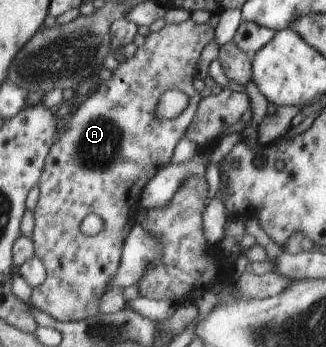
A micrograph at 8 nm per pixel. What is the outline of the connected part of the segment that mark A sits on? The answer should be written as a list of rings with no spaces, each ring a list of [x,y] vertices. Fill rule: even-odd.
[[[191,18],[179,24],[168,23],[160,31],[150,33],[145,38],[144,45],[136,48],[134,56],[126,57],[126,61],[118,64],[117,68],[113,70],[110,80],[103,81],[102,84],[100,83],[96,91],[94,91],[76,112],[68,118],[68,122],[65,120],[64,132],[60,134],[58,142],[52,144],[50,152],[46,157],[44,169],[38,184],[40,188],[38,203],[36,203],[33,210],[35,226],[31,239],[33,242],[34,254],[45,264],[47,270],[47,276],[44,282],[42,282],[39,287],[34,287],[32,289],[29,301],[35,308],[38,308],[38,310],[42,310],[42,312],[49,314],[52,318],[59,321],[79,321],[84,320],[84,318],[96,316],[99,313],[98,306],[100,298],[109,290],[108,284],[112,282],[112,278],[116,276],[118,267],[120,266],[123,242],[126,238],[124,236],[124,228],[128,228],[128,224],[134,220],[134,218],[128,218],[128,216],[130,216],[130,210],[132,210],[132,206],[138,202],[140,194],[143,193],[144,186],[152,180],[152,177],[160,169],[170,163],[176,144],[185,136],[185,132],[188,130],[190,124],[192,124],[192,119],[196,116],[196,111],[202,98],[198,90],[194,89],[192,81],[195,78],[196,64],[198,64],[198,60],[200,60],[202,49],[214,36],[215,28],[212,28],[208,22],[205,24],[196,24]],[[167,90],[180,90],[180,92],[184,92],[184,94],[188,96],[188,106],[184,109],[184,112],[170,120],[166,118],[156,118],[155,114],[155,106],[158,106],[159,96],[162,96]],[[88,214],[96,214],[96,216],[100,216],[104,222],[103,230],[101,230],[99,234],[96,234],[96,236],[86,236],[82,233],[82,230],[80,230],[80,224],[82,224],[82,220],[84,220]]]

